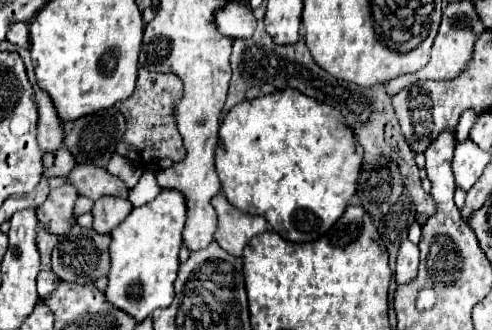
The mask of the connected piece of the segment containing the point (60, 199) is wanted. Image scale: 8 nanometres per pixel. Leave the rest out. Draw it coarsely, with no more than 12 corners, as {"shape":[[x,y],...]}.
{"shape":[[70,184],[50,190],[38,220],[62,236],[76,224],[80,194]]}

